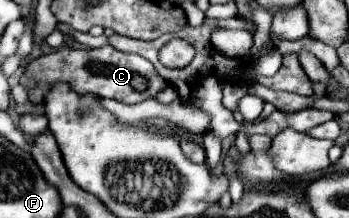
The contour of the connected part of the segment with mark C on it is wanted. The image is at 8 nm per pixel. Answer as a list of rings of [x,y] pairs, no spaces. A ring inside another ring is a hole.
[[[63,46],[51,54],[43,54],[35,58],[33,62],[29,62],[25,68],[25,74],[37,82],[37,88],[29,90],[29,100],[33,104],[43,102],[43,96],[47,94],[53,82],[67,82],[71,84],[73,90],[77,90],[77,94],[93,92],[101,98],[113,98],[125,104],[139,104],[143,100],[155,98],[157,92],[161,92],[167,86],[167,82],[157,74],[157,70],[153,68],[149,60],[135,54],[123,54],[115,50],[113,46],[103,46],[97,50],[91,50],[91,48],[75,50],[75,48]]]

